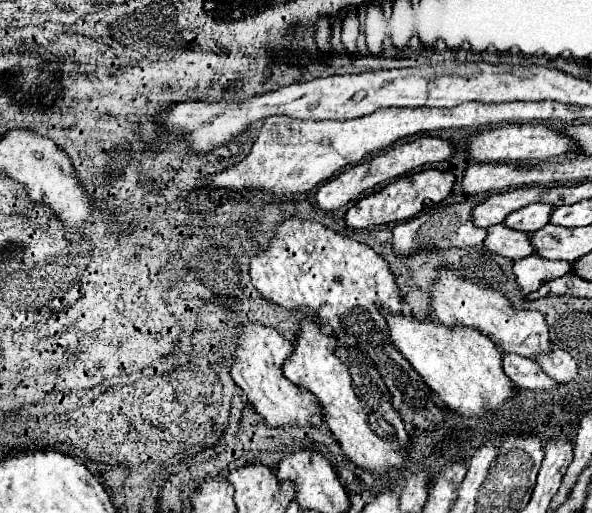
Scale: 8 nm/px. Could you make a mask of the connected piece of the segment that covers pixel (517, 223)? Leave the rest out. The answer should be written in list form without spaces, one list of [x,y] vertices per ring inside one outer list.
[[[528,204],[512,214],[506,216],[504,224],[512,230],[522,230],[522,232],[536,232],[542,226],[548,224],[552,206],[548,204]]]

